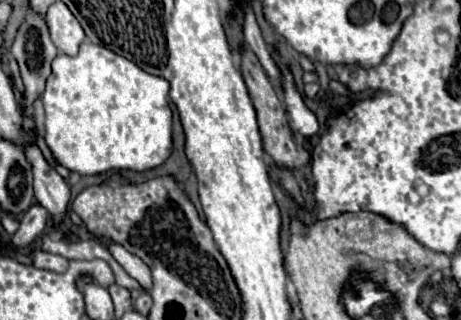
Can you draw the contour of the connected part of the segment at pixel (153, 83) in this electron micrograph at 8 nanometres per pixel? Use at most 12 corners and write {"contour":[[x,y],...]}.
{"contour":[[82,43],[42,95],[66,169],[144,171],[172,149],[168,81]]}

